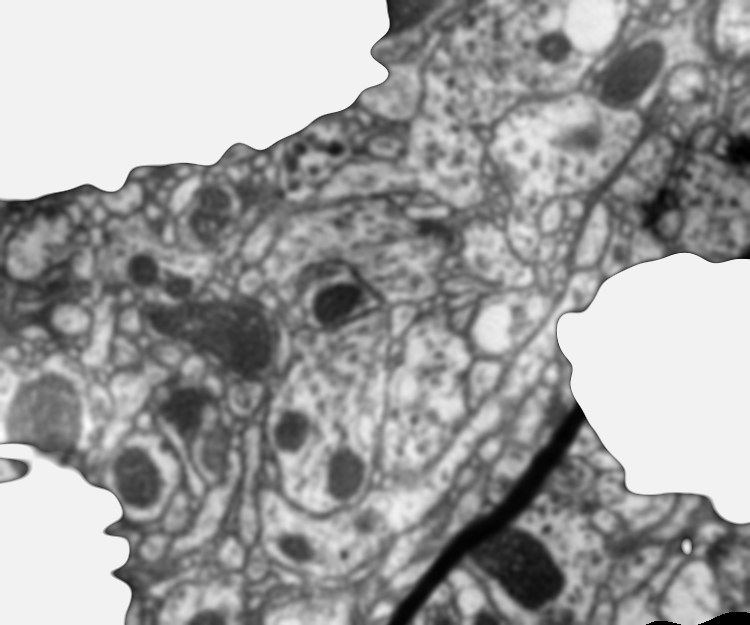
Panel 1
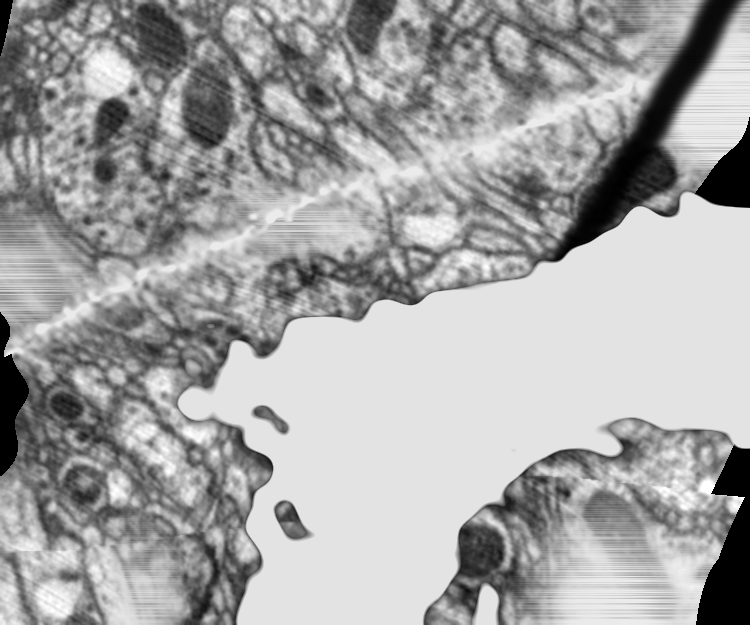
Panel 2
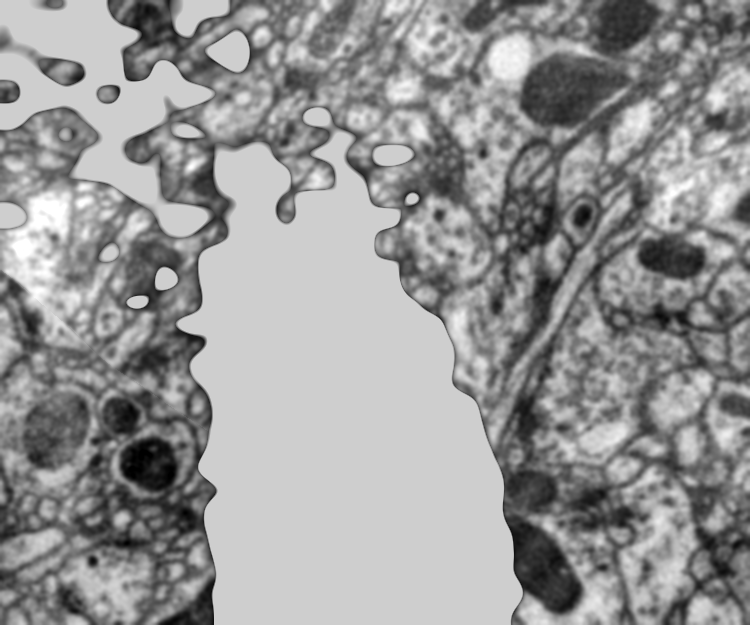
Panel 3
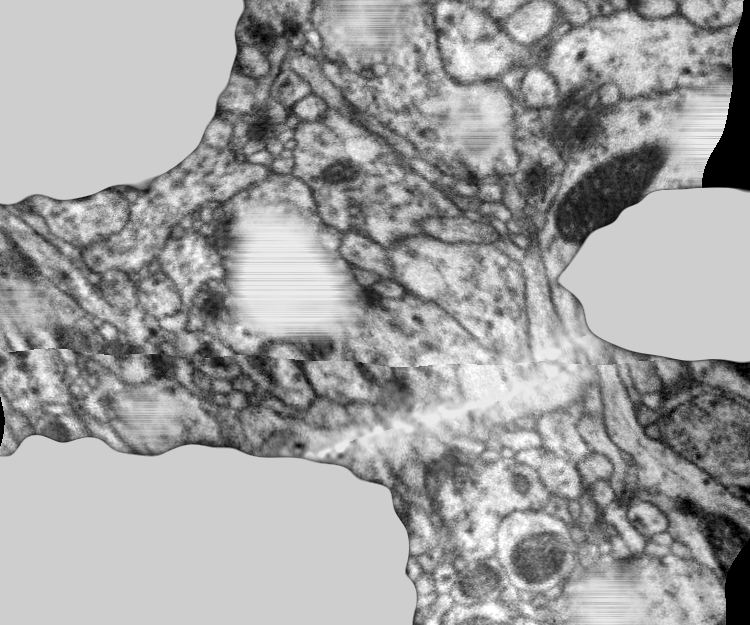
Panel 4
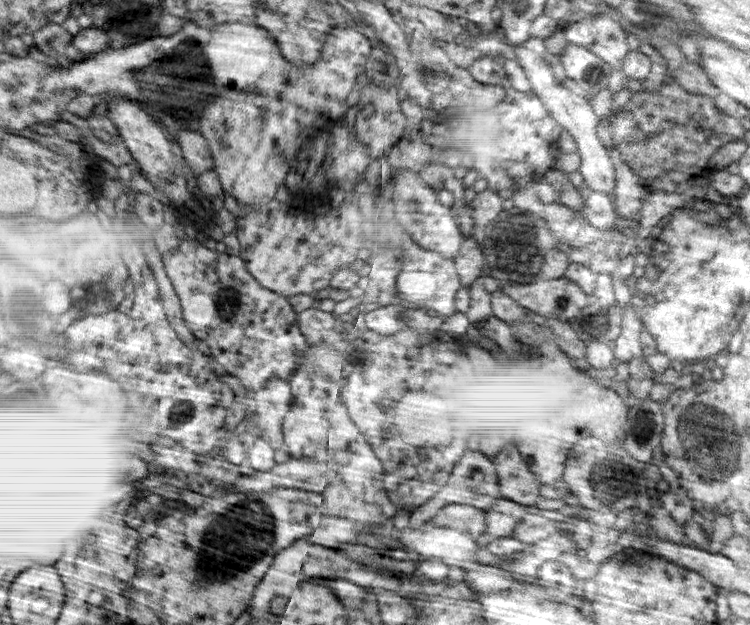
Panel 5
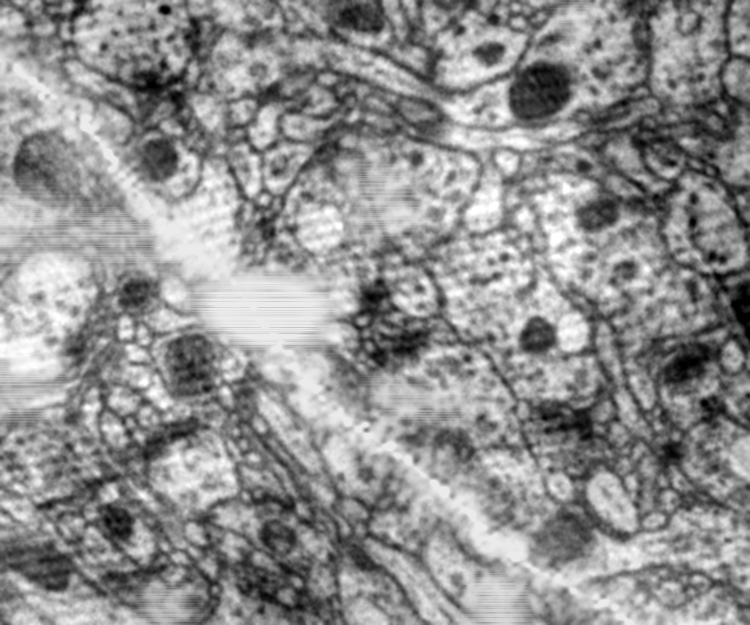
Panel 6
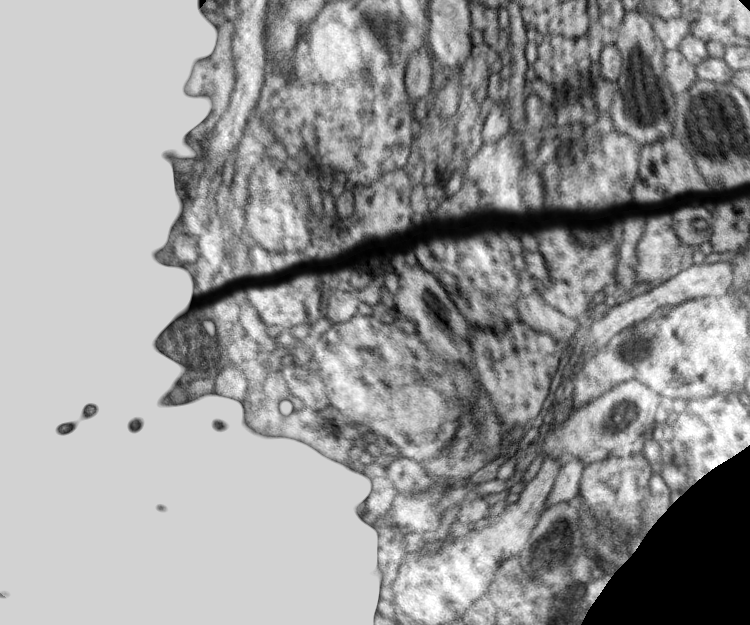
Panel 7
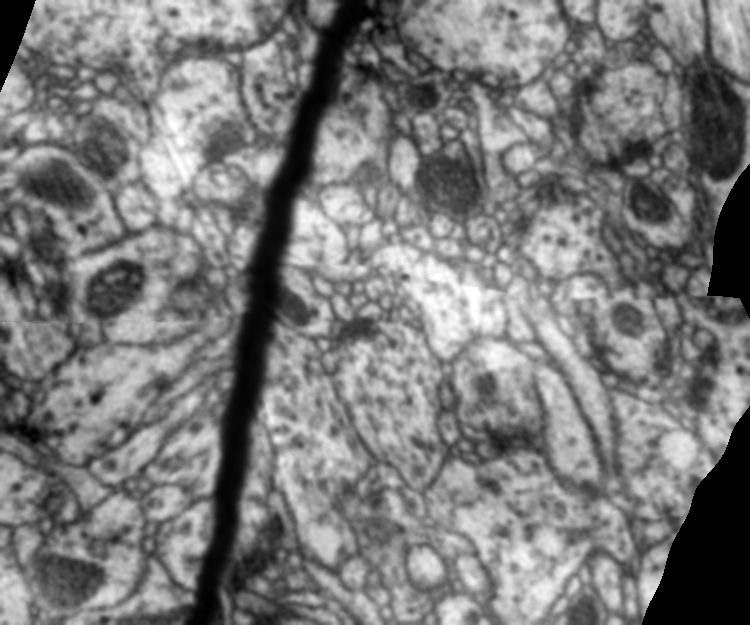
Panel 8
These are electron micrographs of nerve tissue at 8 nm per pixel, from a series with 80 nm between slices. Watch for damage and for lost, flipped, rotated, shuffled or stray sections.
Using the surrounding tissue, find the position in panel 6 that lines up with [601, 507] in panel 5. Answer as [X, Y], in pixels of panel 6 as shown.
[169, 132]

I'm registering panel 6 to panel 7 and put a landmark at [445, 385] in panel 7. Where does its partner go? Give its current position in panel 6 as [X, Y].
[352, 234]

